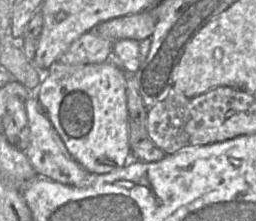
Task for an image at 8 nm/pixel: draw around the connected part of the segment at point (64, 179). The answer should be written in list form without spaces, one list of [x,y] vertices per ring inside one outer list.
[[[31,95],[25,100],[25,107],[30,128],[30,144],[25,153],[37,175],[74,187],[91,185],[94,176],[99,174],[88,172],[69,153],[58,132],[44,113],[38,99]]]

